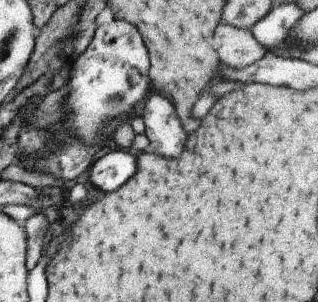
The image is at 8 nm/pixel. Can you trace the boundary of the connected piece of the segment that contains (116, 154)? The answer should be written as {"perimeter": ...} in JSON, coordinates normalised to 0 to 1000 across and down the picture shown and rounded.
{"perimeter":[[[362,497],[318,517],[280,556],[280,603],[324,636],[355,636],[387,616],[431,563],[431,530],[399,497]]]}

